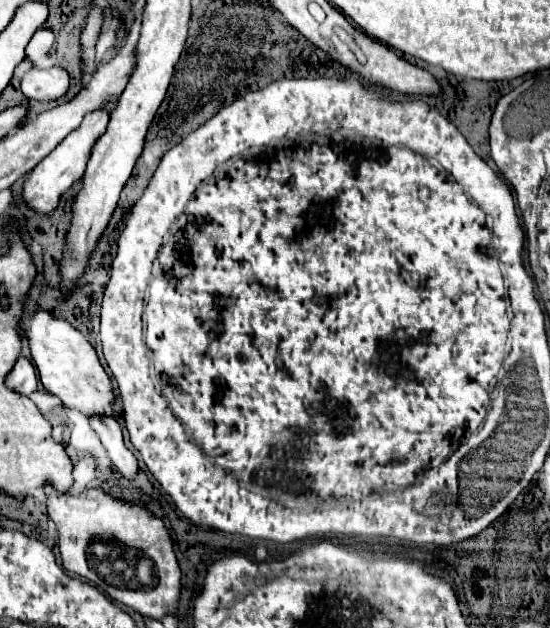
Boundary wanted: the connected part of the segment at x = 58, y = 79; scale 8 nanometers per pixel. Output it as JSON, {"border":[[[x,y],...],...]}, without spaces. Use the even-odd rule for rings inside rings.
{"border":[[[63,66],[31,68],[21,82],[21,90],[27,98],[39,102],[51,102],[65,96],[69,88],[69,74]]]}

